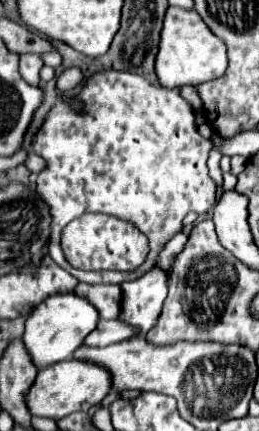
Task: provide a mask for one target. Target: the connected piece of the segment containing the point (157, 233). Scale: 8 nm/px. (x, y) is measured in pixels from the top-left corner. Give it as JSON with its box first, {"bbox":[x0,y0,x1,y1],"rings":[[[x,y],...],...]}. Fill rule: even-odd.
{"bbox":[32,70,216,284],"rings":[[[100,70],[82,84],[82,90],[76,94],[76,100],[82,102],[80,110],[76,110],[64,100],[58,100],[32,140],[32,152],[36,152],[46,160],[46,168],[38,174],[36,190],[38,194],[42,194],[42,200],[50,206],[50,212],[54,214],[54,230],[48,254],[60,268],[64,268],[82,282],[86,280],[88,284],[120,284],[142,276],[158,262],[158,254],[164,248],[164,244],[174,234],[184,230],[182,220],[188,212],[204,214],[214,206],[216,184],[208,176],[208,166],[206,166],[212,142],[198,132],[194,108],[180,96],[180,88],[154,86],[140,74],[130,74],[122,70]],[[104,126],[112,126],[106,138],[104,138]],[[158,126],[170,126],[170,136]],[[86,212],[110,214],[138,226],[148,236],[150,242],[150,254],[146,262],[130,274],[72,270],[72,266],[64,260],[60,248],[60,234],[68,222]]]}

